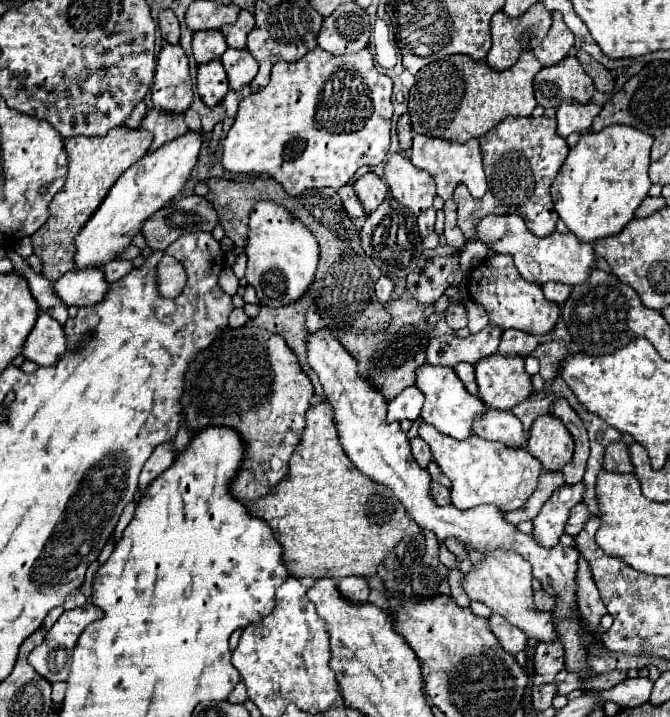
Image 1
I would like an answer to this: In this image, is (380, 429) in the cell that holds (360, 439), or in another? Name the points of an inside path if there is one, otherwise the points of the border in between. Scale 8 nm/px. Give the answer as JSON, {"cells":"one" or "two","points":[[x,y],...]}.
{"cells":"one","points":[[363,439]]}

